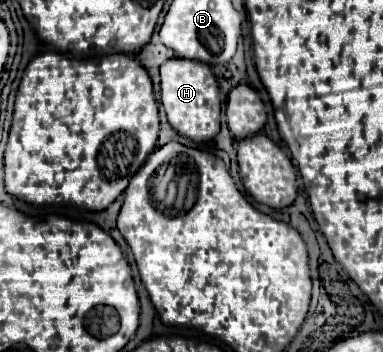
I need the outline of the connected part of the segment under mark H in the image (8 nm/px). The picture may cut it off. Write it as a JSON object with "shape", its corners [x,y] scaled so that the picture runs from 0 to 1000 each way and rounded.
{"shape":[[[446,165],[420,188],[420,295],[441,352],[504,403],[546,403],[572,381],[577,284],[572,244],[546,182],[488,165]]]}

